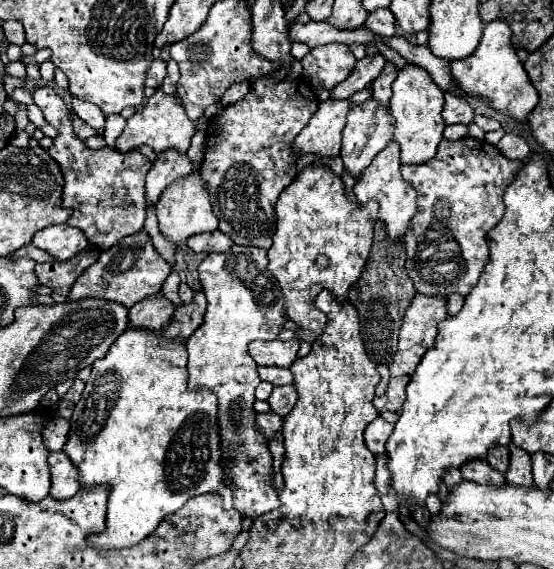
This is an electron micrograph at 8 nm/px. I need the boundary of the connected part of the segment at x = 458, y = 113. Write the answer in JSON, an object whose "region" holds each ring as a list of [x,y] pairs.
{"region":[[[446,95],[446,103],[444,103],[444,113],[442,113],[446,125],[452,125],[452,123],[464,123],[464,125],[470,125],[474,123],[474,117],[476,117],[476,111],[474,107],[462,99],[462,97],[456,97],[456,95]]]}

